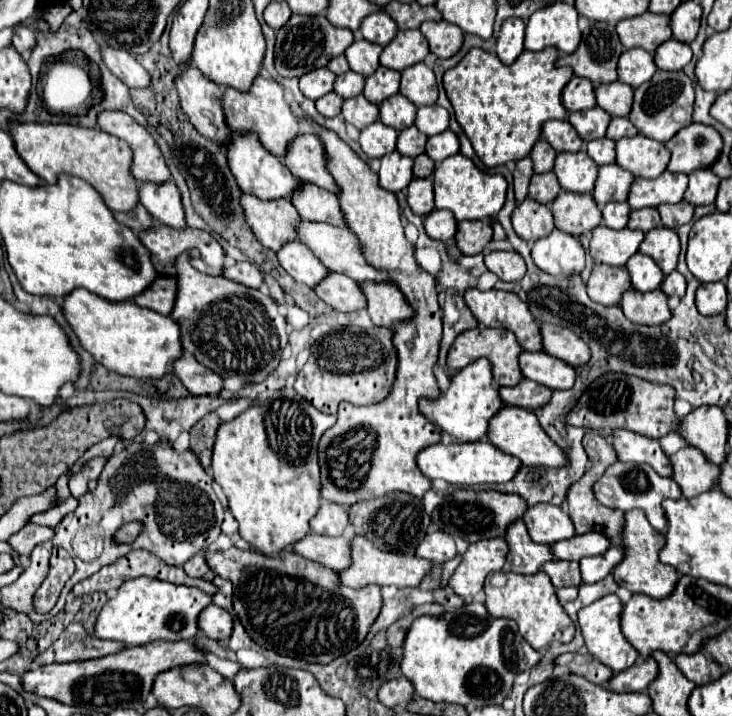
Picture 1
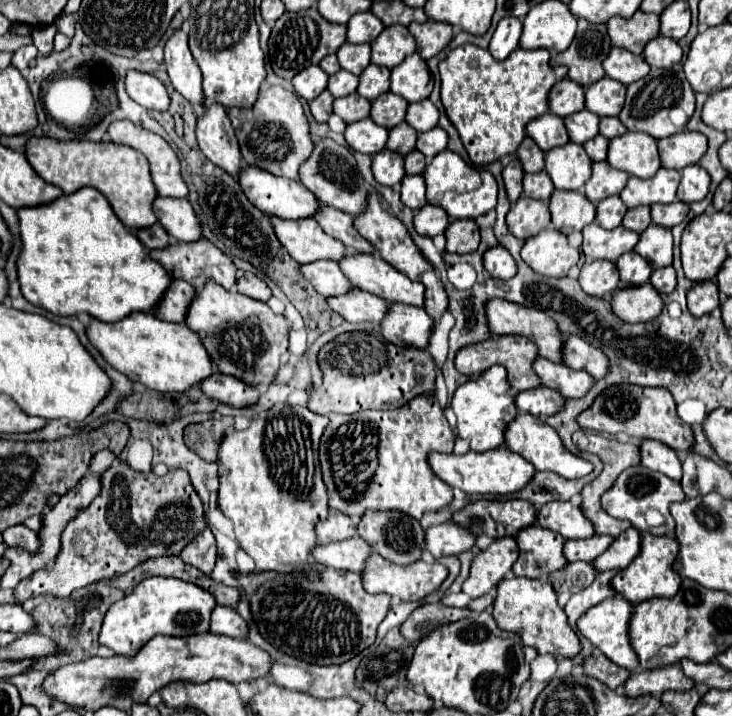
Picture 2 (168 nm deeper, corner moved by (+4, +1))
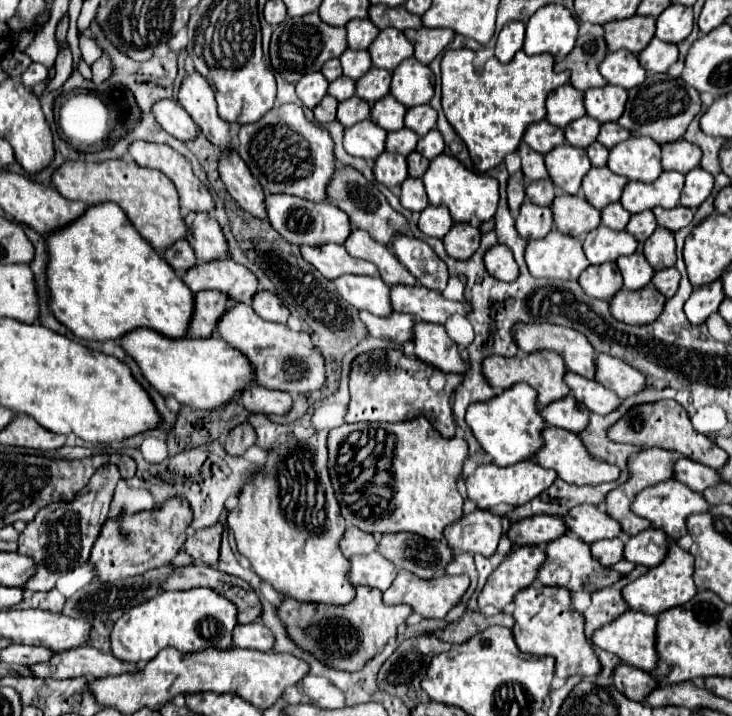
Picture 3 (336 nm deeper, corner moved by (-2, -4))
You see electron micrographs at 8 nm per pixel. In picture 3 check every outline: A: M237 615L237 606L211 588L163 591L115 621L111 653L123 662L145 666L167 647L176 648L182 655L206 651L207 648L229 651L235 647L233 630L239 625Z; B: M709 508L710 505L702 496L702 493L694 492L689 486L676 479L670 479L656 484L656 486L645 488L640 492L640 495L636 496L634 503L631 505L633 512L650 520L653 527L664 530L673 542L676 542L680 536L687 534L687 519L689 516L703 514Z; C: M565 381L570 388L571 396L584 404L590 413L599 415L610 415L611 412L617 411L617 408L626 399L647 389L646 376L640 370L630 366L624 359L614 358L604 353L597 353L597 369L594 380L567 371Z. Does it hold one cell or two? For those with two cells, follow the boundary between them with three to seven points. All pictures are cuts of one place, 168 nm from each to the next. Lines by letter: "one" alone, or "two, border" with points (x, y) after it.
A: one
B: one
C: two, border (594, 379), (607, 389), (613, 391), (623, 401)

